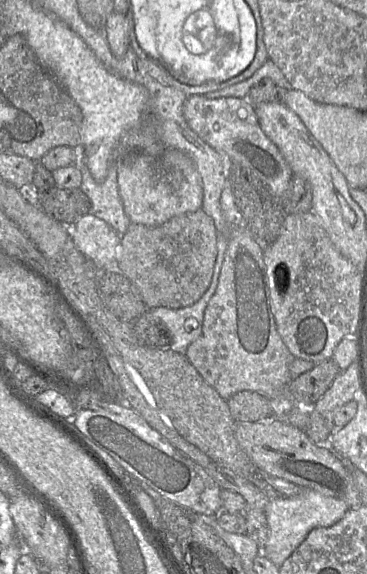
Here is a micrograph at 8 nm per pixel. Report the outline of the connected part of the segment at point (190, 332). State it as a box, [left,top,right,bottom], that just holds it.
[148,235,228,354]

